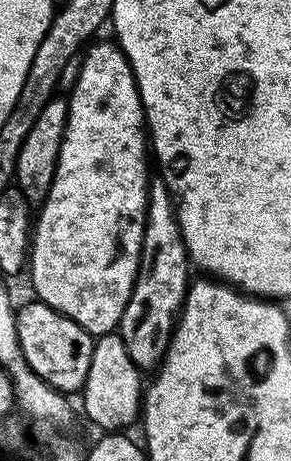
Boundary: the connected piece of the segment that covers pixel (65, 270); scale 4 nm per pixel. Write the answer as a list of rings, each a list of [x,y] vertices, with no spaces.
[[[117,41],[98,42],[94,47],[85,51],[83,67],[80,68],[80,76],[76,80],[73,90],[69,91],[68,120],[64,128],[64,140],[60,144],[60,156],[56,176],[52,180],[52,188],[48,192],[46,201],[41,203],[36,221],[32,226],[32,245],[28,251],[28,274],[34,281],[34,290],[37,301],[46,302],[53,310],[58,310],[64,316],[76,320],[80,328],[88,333],[101,336],[113,334],[117,331],[120,316],[124,316],[124,308],[128,304],[128,296],[132,296],[132,288],[138,271],[138,261],[142,251],[142,237],[146,227],[146,191],[150,189],[151,171],[146,171],[146,154],[148,158],[148,127],[146,113],[142,111],[142,101],[138,91],[138,81],[134,79],[134,70],[126,59],[126,54],[120,49]]]

